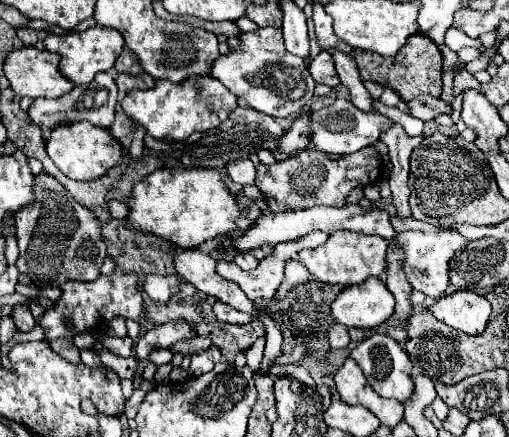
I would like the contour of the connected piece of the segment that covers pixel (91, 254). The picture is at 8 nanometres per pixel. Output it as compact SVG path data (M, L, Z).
M36 175L36 203L16 213L16 239L20 257L16 267L38 287L60 287L66 281L94 281L106 257L106 245L100 237L100 221L82 207L50 175Z

